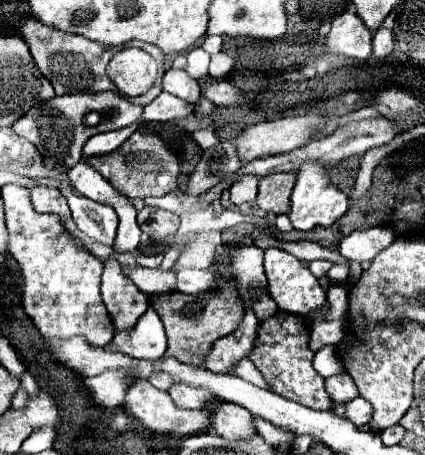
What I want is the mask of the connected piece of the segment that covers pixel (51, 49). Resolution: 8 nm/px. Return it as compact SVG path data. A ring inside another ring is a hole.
M27 18L21 26L21 36L25 38L29 52L33 60L37 62L41 74L51 82L55 88L55 94L75 94L75 92L105 92L113 90L113 84L109 82L105 74L105 66L113 58L121 46L101 46L93 40L75 36L75 34L61 34L59 30L53 30L49 26L41 26L37 20Z

